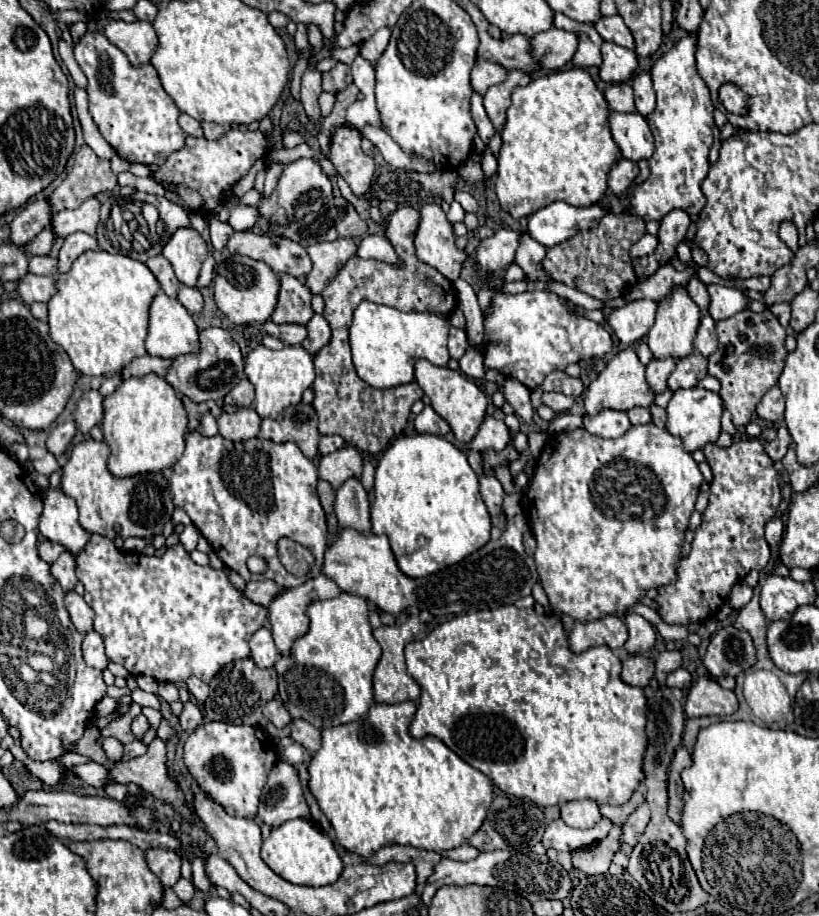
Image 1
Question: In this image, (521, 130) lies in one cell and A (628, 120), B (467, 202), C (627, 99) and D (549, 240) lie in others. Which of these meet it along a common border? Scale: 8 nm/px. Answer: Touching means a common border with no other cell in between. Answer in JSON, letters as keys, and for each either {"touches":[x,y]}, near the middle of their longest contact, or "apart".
{"A":{"touches":[611,134]},"B":"apart","C":{"touches":[606,100]},"D":{"touches":[563,202]}}

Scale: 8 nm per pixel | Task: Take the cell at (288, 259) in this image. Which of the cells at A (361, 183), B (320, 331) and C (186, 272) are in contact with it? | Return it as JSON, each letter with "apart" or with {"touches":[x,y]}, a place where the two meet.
{"A":"apart","B":"apart","C":"apart"}

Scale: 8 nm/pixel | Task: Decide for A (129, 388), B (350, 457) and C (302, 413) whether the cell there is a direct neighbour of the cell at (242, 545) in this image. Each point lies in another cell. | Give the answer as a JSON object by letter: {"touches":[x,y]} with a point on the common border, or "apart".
{"A":{"touches":[182,452]},"B":{"touches":[317,473]},"C":{"touches":[286,442]}}

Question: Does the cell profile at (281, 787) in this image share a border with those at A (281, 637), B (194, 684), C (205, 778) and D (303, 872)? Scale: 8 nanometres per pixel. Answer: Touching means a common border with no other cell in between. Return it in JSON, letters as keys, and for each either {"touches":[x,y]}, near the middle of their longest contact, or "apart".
{"A":"apart","B":"apart","C":{"touches":[263,787]},"D":{"touches":[290,820]}}

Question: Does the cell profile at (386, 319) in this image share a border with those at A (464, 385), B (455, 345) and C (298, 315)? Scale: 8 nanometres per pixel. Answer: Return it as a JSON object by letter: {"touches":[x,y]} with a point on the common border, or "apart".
{"A":{"touches":[429,362]},"B":{"touches":[446,343]},"C":"apart"}

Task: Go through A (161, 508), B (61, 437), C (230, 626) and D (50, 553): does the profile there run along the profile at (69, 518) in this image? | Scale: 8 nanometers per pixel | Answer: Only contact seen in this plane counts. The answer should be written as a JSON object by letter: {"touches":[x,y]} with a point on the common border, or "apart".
{"A":{"touches":[77,509]},"B":"apart","C":{"touches":[84,546]},"D":{"touches":[56,542]}}

